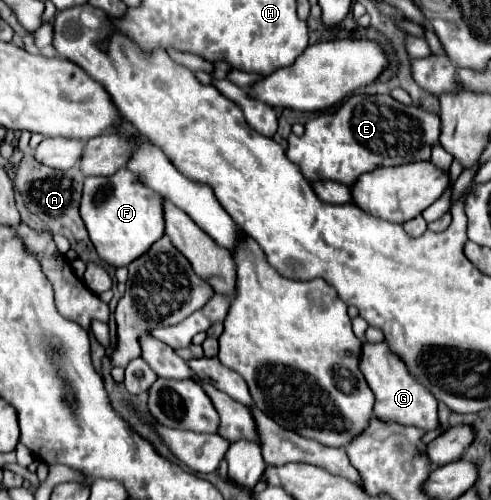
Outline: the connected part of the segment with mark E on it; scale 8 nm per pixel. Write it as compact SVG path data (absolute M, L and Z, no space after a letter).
M351 95L335 115L321 115L305 123L305 135L291 135L287 157L301 167L307 181L337 181L351 187L359 175L381 165L429 161L433 143L439 141L441 121L437 113L403 105L391 95Z

